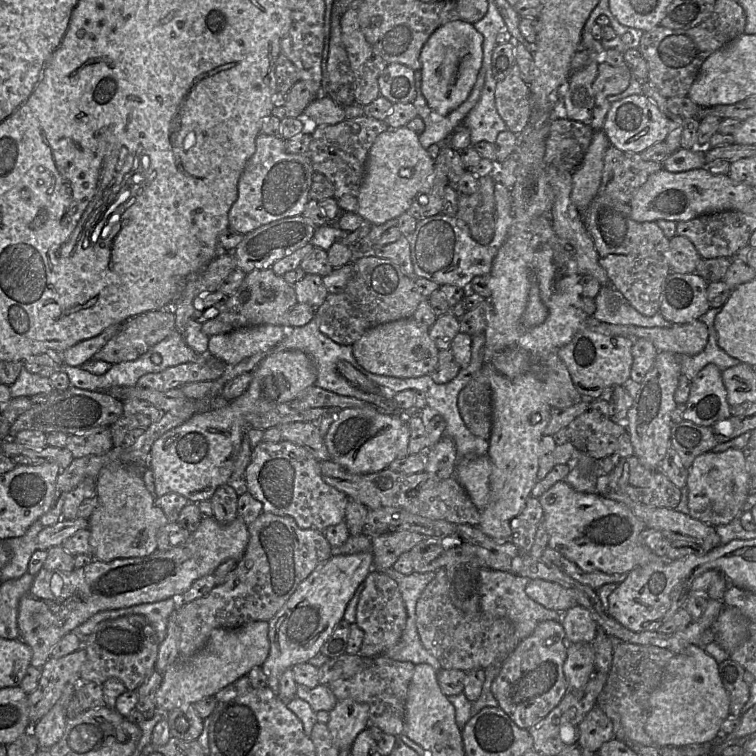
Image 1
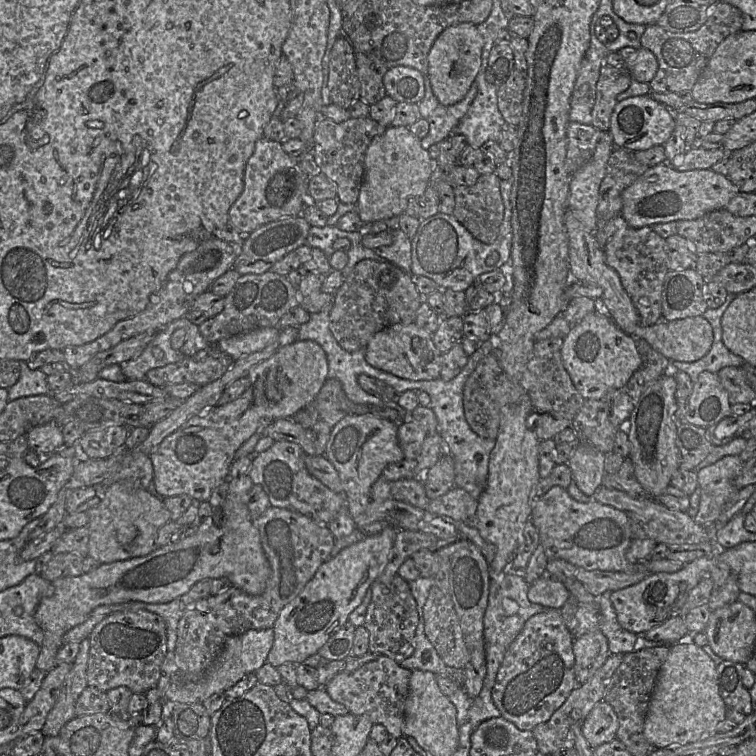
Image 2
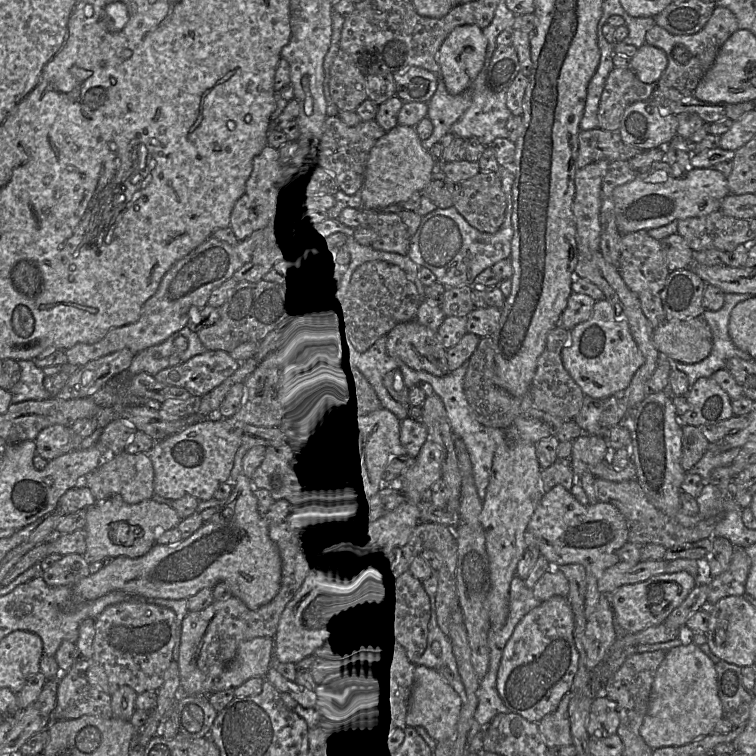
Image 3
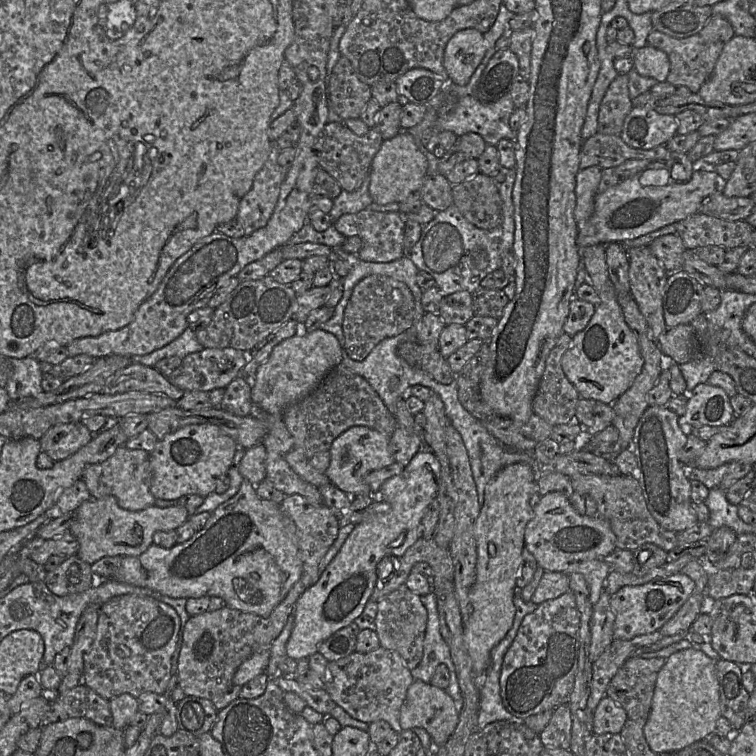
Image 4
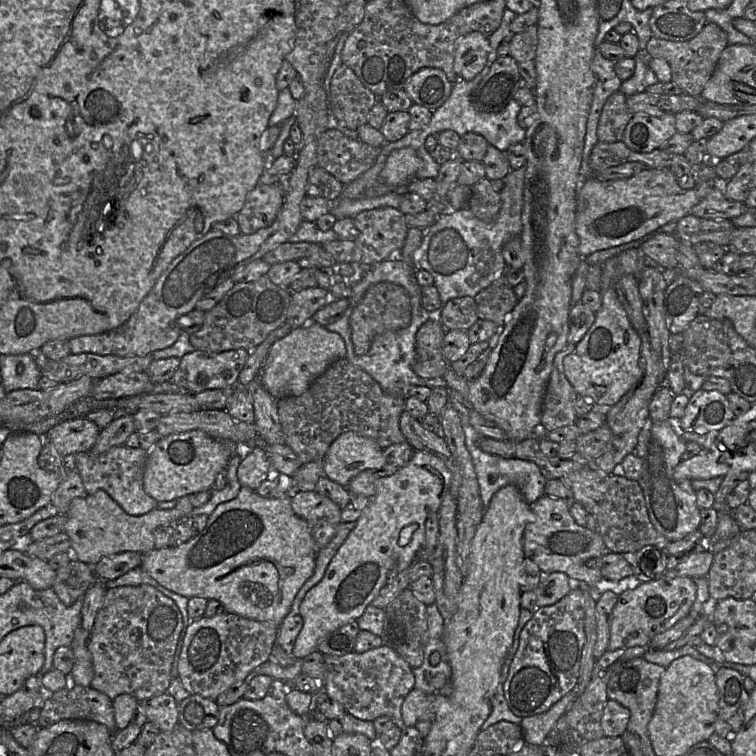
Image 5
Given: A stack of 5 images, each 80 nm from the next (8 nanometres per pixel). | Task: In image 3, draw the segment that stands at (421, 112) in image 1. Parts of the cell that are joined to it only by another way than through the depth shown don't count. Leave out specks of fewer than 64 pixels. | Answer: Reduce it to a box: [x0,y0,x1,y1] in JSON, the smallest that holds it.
[422,79,472,150]

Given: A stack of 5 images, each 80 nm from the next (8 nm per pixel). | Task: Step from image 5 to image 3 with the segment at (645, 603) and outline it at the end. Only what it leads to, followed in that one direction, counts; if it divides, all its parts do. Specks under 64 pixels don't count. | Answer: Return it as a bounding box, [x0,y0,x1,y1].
[606,572,697,634]

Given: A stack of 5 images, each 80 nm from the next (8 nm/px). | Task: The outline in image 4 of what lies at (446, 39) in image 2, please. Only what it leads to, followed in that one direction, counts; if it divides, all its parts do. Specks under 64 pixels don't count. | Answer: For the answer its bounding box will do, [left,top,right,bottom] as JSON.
[443,28,487,85]

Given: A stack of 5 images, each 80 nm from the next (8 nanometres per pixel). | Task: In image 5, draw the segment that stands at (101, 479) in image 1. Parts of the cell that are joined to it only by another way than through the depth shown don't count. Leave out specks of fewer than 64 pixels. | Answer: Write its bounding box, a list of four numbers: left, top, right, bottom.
[63,490,194,566]

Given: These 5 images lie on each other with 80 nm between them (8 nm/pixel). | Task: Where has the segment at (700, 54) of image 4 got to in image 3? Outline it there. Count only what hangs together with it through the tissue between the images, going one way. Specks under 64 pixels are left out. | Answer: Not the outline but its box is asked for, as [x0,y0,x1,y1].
[645,7,739,91]

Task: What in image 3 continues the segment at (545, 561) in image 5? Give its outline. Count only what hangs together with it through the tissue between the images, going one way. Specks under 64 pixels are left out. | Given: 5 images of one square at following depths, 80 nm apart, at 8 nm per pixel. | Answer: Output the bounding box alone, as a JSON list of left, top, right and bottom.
[526,486,628,617]

